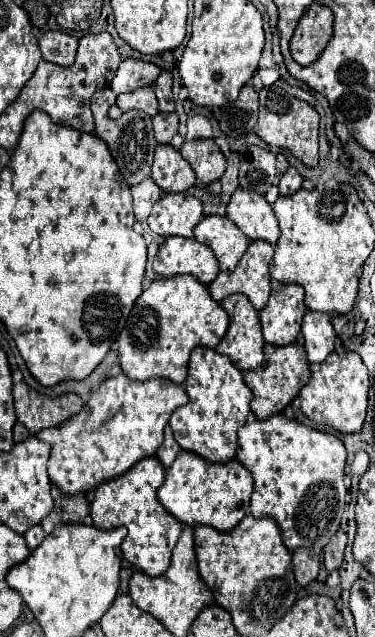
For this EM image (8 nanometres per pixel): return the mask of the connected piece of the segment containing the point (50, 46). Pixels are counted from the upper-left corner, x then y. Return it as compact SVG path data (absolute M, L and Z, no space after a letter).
M46 32L40 40L40 52L46 62L58 64L58 66L72 66L76 58L76 48L78 48L78 38L70 36L66 32Z

